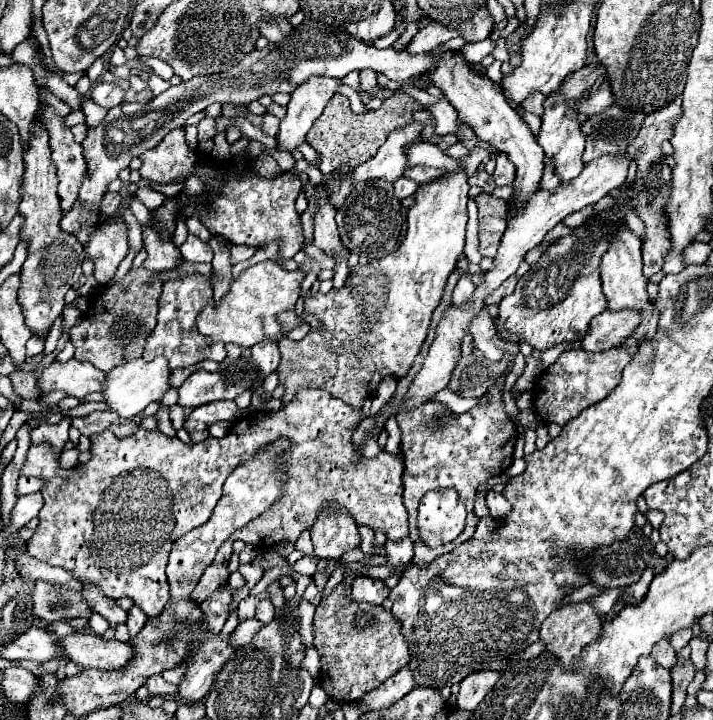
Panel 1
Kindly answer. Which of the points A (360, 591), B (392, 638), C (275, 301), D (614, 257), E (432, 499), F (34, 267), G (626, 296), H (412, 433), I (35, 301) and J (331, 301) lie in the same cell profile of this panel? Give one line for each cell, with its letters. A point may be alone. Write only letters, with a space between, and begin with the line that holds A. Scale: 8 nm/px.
A
B
C
D G
E
F I
H
J

